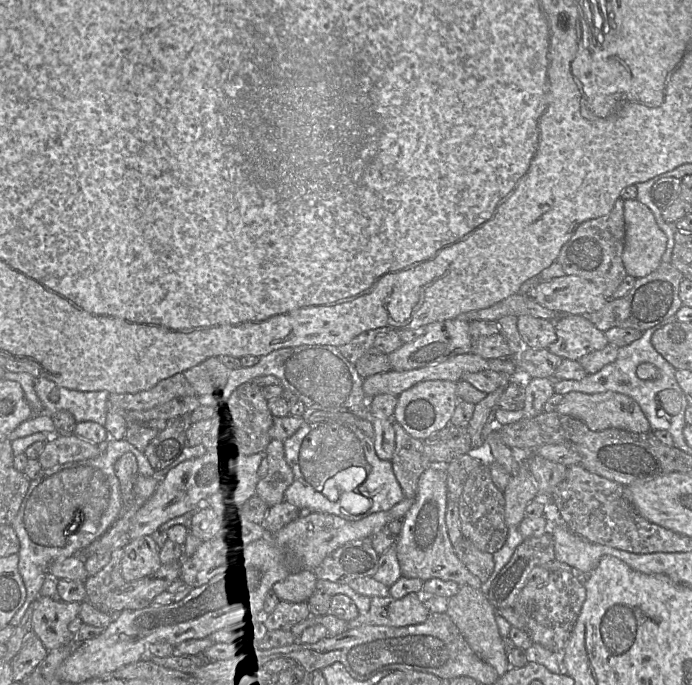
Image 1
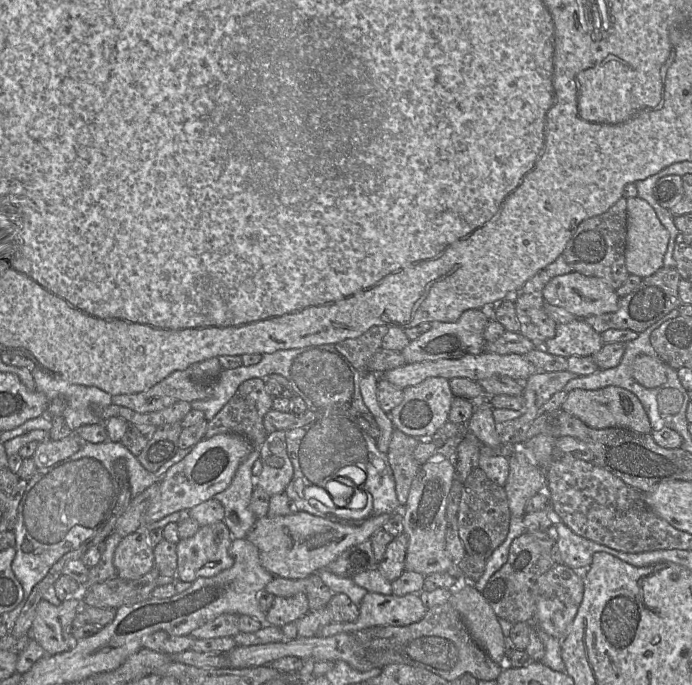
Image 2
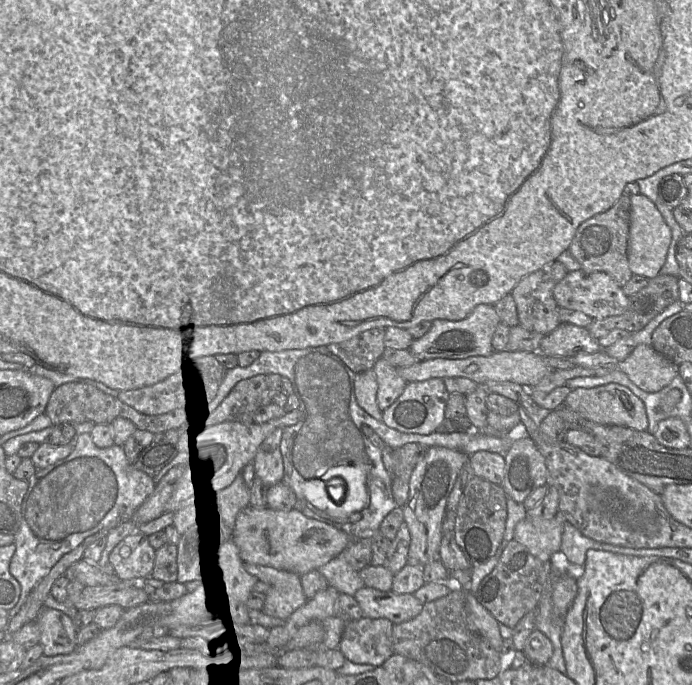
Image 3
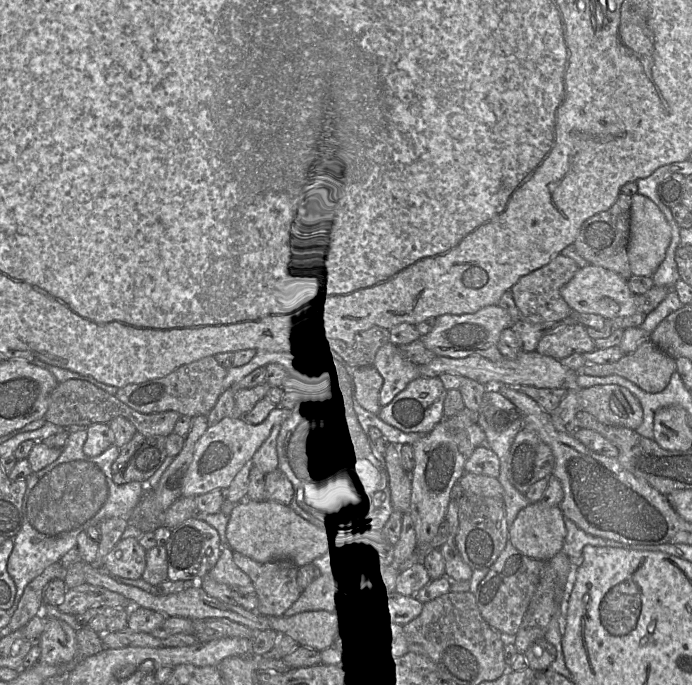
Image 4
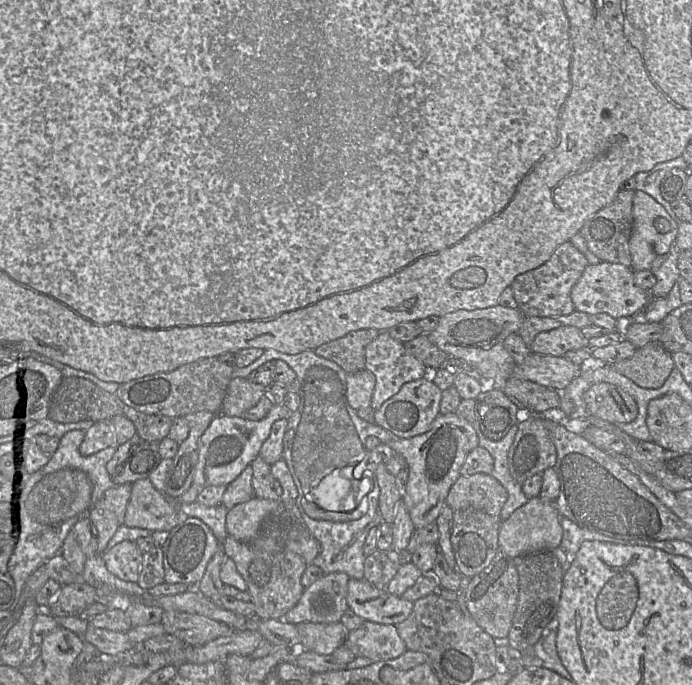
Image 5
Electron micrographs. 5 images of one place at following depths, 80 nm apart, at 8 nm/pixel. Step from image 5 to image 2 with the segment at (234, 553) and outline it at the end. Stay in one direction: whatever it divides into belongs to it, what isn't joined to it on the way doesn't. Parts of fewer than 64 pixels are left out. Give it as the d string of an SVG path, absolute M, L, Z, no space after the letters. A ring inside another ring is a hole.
M305 592L292 597L276 596L272 607L267 611L269 626L282 628L299 620L310 611L308 598Z

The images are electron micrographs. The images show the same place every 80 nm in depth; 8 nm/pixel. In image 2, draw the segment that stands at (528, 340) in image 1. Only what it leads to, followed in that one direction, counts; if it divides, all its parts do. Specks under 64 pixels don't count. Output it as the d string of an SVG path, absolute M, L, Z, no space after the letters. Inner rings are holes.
M540 270L513 295L519 332L536 347L543 347L556 333L557 323L544 310L543 289L550 280L546 270Z

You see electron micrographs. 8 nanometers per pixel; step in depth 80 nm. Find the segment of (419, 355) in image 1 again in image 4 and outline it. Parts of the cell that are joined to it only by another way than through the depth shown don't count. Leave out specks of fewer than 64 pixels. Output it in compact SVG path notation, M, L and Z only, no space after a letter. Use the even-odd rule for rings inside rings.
M492 305L475 313L444 314L436 317L432 330L420 336L420 339L424 346L436 356L450 358L481 356L491 361L498 361L503 358L497 347L500 334L511 325L512 319L509 314L498 305Z

